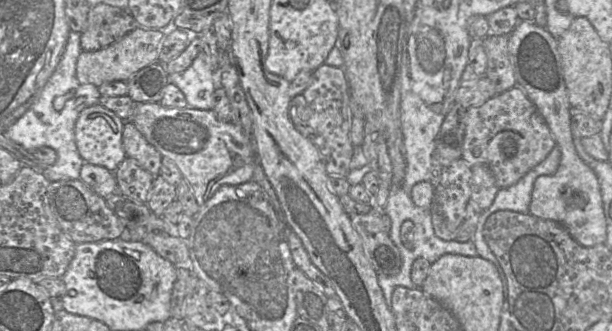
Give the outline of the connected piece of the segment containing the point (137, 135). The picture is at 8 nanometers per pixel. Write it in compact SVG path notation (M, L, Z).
M131 120L124 123L122 141L127 157L137 161L139 166L153 176L160 175L161 154L145 139Z

